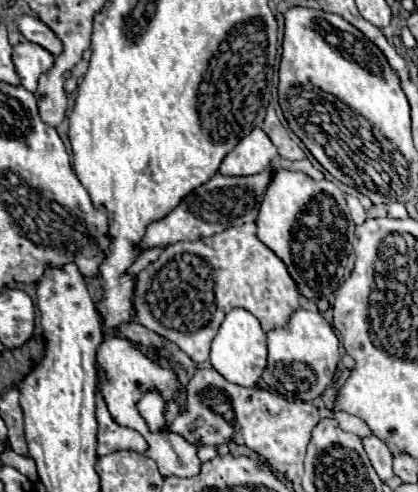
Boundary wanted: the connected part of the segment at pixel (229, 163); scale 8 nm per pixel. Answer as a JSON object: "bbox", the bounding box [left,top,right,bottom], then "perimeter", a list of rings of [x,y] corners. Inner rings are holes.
{"bbox":[220,129,278,175],"perimeter":[[[252,129],[240,143],[224,157],[220,165],[222,175],[254,175],[264,171],[278,155],[270,137],[262,129]]]}

